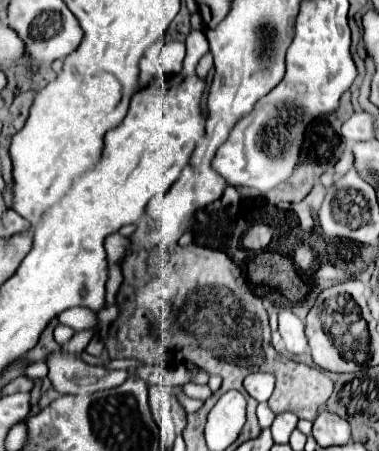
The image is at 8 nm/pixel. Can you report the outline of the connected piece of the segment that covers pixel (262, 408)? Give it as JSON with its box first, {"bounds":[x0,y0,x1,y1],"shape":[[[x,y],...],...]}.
{"bounds":[256,402,276,428],"shape":[[[267,402],[260,403],[257,406],[256,415],[262,428],[269,428],[272,425],[276,416],[270,409]]]}

